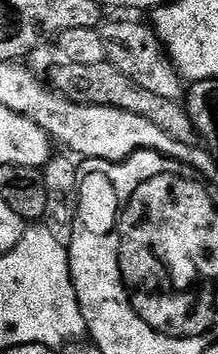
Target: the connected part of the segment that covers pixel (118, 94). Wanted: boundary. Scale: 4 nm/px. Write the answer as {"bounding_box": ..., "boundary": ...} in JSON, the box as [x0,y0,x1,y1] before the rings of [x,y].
{"bounding_box":[49,61,199,146],"boundary":[[[105,61],[101,64],[63,62],[52,72],[49,82],[55,93],[64,94],[77,104],[121,108],[121,112],[133,112],[133,116],[142,116],[152,124],[157,124],[161,132],[165,132],[173,140],[178,140],[180,144],[194,146],[199,142],[199,133],[193,128],[193,122],[187,115],[187,107],[182,101],[164,100],[162,96],[148,92],[135,81],[129,80],[129,76],[125,76],[125,72],[121,72],[121,68],[117,68],[112,62]]]}

